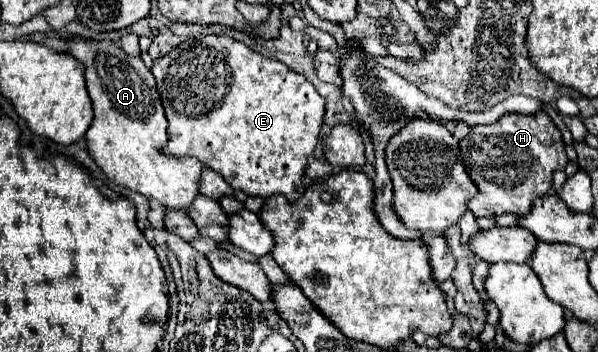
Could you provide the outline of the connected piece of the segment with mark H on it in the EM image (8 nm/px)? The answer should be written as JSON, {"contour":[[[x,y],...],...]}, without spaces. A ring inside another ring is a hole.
{"contour":[[[543,111],[533,115],[511,113],[503,115],[493,125],[471,127],[469,135],[463,137],[459,145],[467,173],[479,187],[479,195],[467,203],[477,217],[499,217],[503,213],[517,213],[519,217],[529,215],[533,201],[549,195],[553,173],[565,171],[569,163],[561,131]]]}

